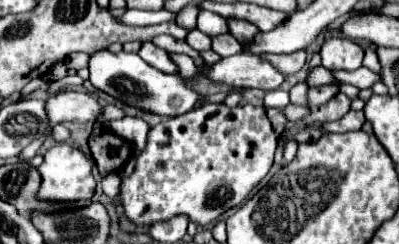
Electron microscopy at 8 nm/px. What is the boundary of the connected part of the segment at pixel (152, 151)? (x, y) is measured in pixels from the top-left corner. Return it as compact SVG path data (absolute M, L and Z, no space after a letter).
M208 104L182 116L162 120L150 128L146 148L136 156L134 172L122 180L120 192L112 202L122 206L124 216L136 226L152 226L184 214L196 226L210 228L226 210L244 204L258 182L270 172L278 138L284 132L286 122L288 120L280 108L252 104L240 104L234 108L228 108L226 104Z

